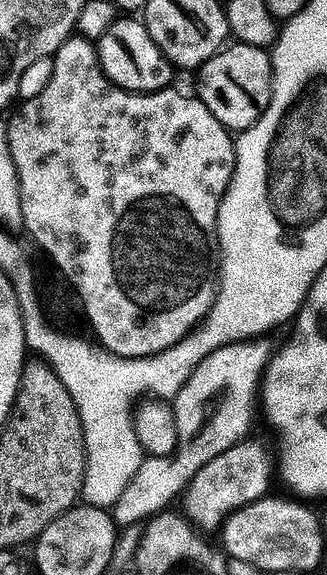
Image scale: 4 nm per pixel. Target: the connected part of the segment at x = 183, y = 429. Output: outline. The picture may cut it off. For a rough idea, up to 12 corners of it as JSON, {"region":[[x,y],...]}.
{"region":[[264,339],[216,350],[173,398],[179,436],[204,469],[251,434]]}

